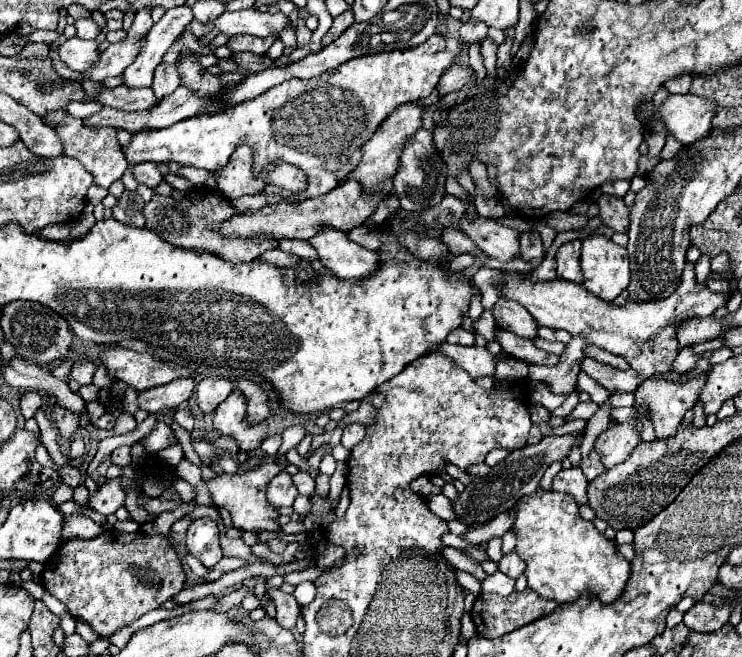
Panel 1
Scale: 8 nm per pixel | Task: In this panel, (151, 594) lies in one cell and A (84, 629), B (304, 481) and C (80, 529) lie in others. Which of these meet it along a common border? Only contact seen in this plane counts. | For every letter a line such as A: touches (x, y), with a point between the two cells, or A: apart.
A: touches (91, 626)
B: apart
C: touches (83, 537)

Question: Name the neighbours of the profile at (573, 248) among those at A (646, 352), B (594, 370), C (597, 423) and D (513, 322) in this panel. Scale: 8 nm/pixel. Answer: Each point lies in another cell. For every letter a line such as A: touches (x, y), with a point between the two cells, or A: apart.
A: touches (568, 280)
B: apart
C: apart
D: apart

